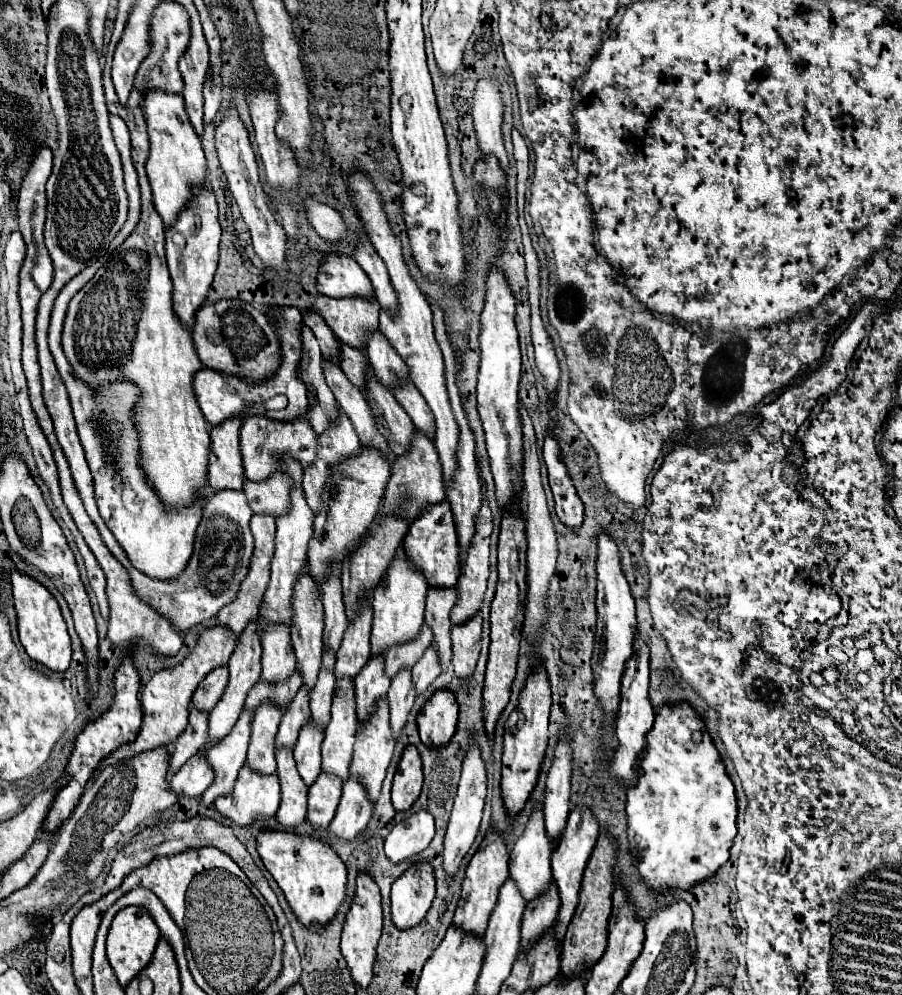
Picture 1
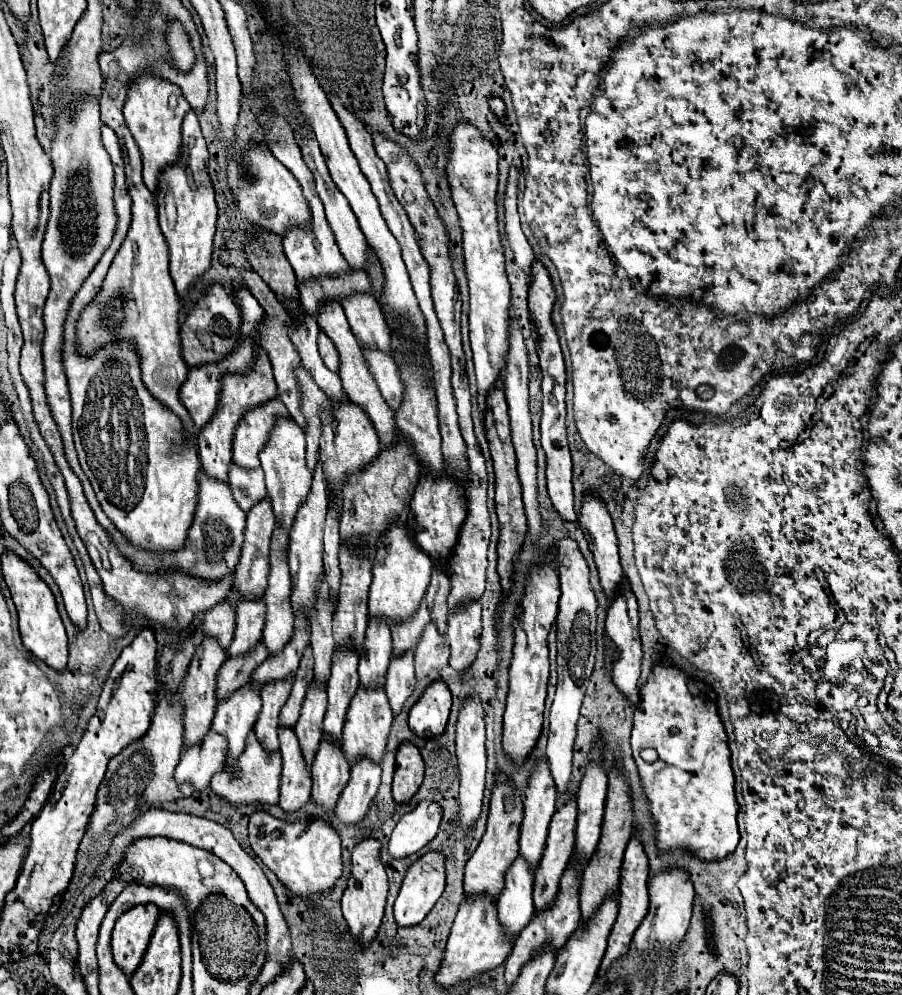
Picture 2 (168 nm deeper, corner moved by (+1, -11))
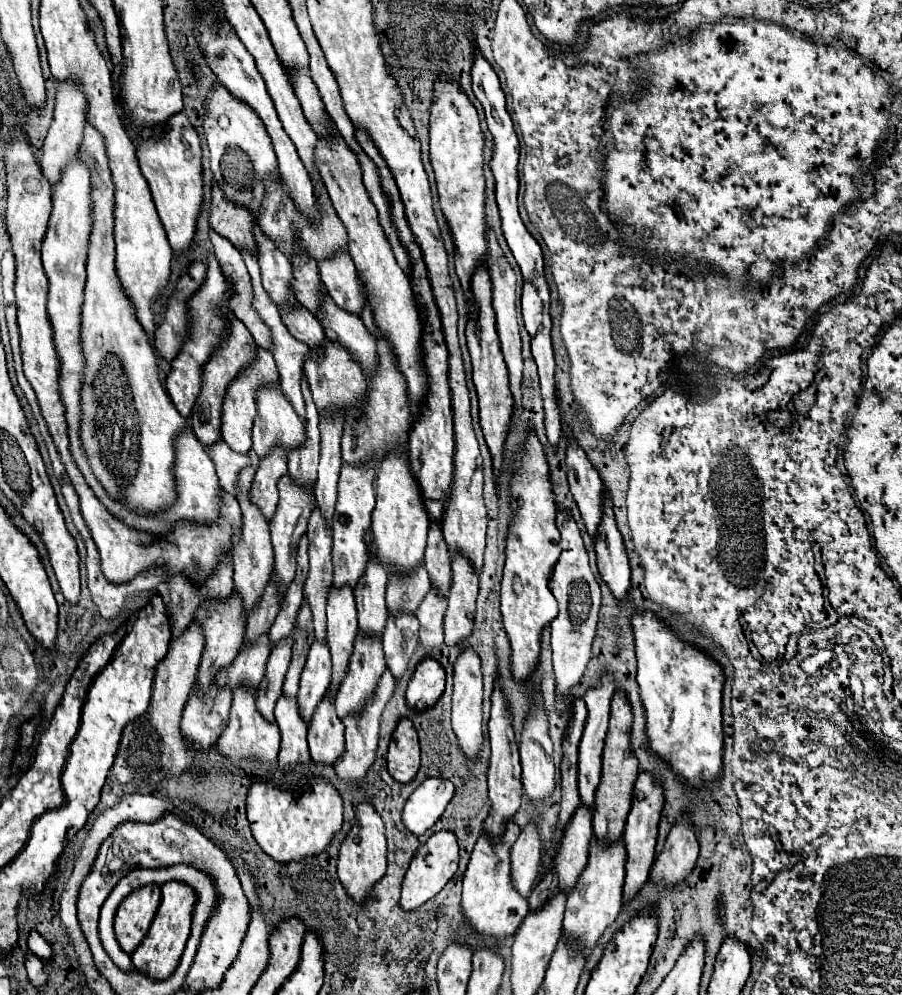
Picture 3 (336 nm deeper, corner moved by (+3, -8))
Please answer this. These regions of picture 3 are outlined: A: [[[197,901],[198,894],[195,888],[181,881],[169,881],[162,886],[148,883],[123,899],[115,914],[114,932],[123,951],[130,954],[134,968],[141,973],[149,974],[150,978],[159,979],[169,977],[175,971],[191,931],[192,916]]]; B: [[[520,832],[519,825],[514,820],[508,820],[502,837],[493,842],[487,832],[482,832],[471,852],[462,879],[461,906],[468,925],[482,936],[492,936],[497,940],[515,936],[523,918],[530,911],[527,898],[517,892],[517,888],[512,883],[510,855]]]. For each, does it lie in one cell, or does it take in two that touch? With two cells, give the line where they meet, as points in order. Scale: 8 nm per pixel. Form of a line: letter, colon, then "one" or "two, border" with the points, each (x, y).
A: two, border (161, 886), (160, 902), (148, 930), (138, 945), (129, 953)
B: one

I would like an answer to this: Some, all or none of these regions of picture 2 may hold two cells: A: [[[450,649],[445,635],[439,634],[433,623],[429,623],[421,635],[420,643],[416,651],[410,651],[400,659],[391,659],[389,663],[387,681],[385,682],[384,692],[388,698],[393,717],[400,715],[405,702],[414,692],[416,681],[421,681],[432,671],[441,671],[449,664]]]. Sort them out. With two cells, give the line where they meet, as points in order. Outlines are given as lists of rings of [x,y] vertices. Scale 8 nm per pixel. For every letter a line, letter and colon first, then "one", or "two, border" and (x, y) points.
A: two, border (414, 651), (413, 668), (416, 680)

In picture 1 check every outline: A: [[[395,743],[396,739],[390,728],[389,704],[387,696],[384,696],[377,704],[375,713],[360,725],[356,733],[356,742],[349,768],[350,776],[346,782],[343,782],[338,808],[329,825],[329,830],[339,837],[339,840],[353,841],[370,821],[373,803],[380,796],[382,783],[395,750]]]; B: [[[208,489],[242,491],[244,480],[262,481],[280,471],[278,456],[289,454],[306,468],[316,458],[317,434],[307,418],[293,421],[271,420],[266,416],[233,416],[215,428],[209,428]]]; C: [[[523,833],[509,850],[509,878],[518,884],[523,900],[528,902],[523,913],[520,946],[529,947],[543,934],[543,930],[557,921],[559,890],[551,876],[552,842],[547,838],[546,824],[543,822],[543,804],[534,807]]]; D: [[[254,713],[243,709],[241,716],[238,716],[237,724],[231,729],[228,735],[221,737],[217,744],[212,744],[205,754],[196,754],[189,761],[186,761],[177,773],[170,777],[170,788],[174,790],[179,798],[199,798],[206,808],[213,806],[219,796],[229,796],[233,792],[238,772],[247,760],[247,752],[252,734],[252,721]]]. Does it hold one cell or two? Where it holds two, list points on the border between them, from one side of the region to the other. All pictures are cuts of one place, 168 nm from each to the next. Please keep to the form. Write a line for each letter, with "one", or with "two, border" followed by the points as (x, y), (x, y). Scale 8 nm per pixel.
A: two, border (350, 776), (352, 775), (362, 785), (372, 803)
B: two, border (244, 417), (239, 427), (238, 445), (243, 474), (246, 477)
C: two, border (552, 879), (547, 890), (528, 903)
D: two, border (205, 754), (206, 761), (213, 769), (214, 778), (203, 791), (200, 798)

